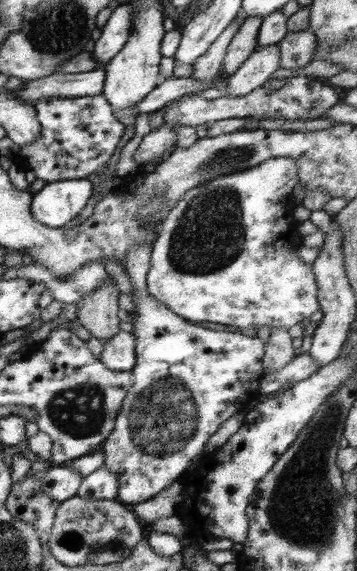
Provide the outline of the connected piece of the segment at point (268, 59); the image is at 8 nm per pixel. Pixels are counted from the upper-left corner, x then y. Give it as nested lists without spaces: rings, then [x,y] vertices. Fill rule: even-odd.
[[[279,43],[255,49],[242,66],[226,80],[226,96],[246,96],[266,84],[270,76],[281,67],[279,52]]]

